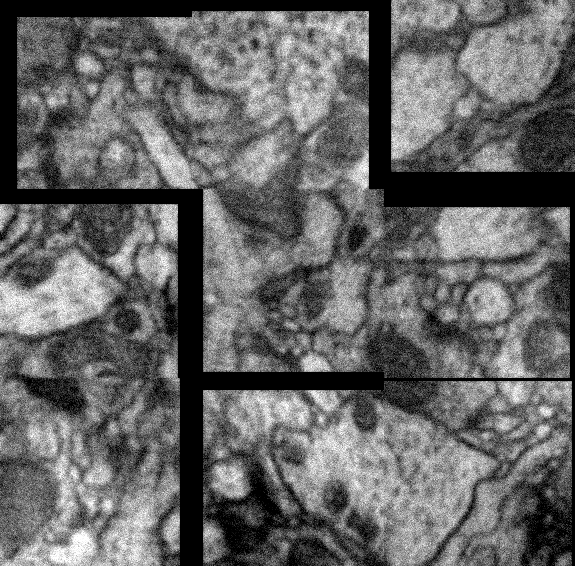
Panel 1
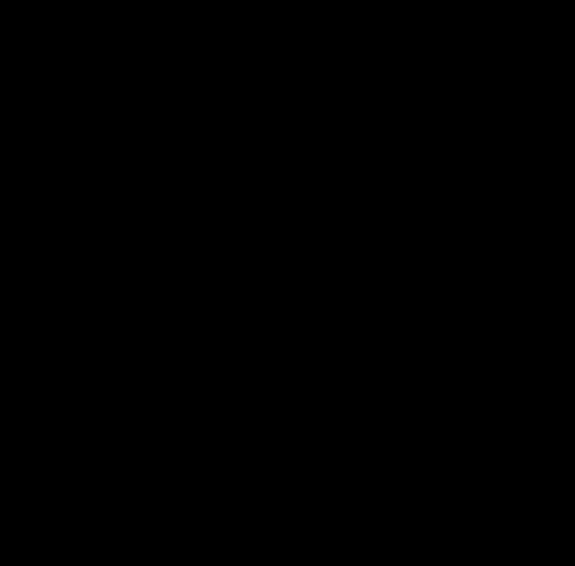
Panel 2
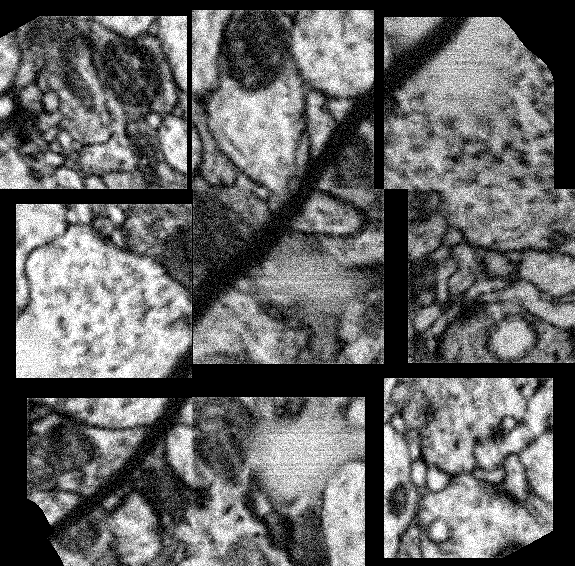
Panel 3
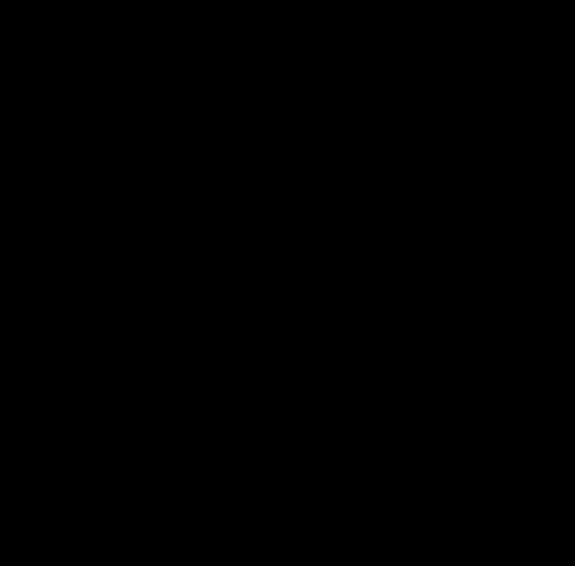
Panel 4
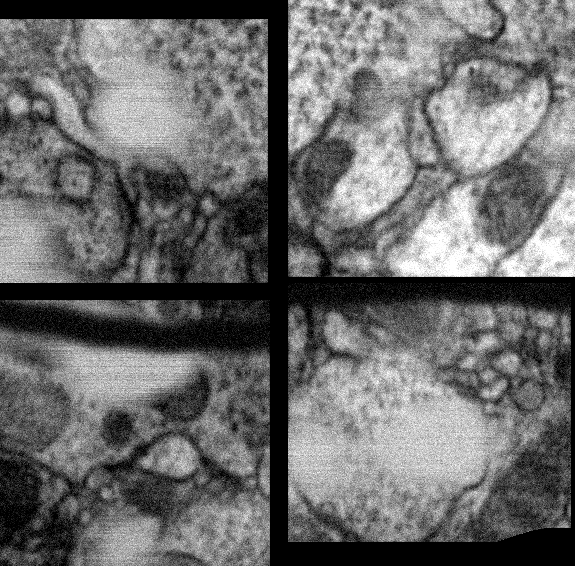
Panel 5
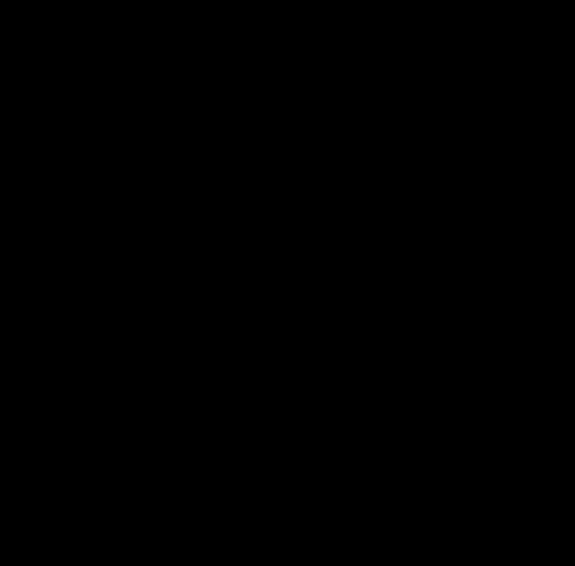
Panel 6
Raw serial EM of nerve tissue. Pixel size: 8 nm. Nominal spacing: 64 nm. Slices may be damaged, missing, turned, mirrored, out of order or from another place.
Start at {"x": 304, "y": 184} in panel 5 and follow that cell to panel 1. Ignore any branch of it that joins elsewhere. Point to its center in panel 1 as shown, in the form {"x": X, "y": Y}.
{"x": 399, "y": 113}

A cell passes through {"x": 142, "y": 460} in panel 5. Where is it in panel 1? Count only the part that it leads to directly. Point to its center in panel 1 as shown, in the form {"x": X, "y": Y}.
{"x": 234, "y": 480}

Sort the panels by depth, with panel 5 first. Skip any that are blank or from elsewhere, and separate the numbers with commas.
5, 3, 1

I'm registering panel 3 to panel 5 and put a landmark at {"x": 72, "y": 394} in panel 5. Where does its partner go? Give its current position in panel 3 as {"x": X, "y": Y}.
{"x": 244, "y": 527}

